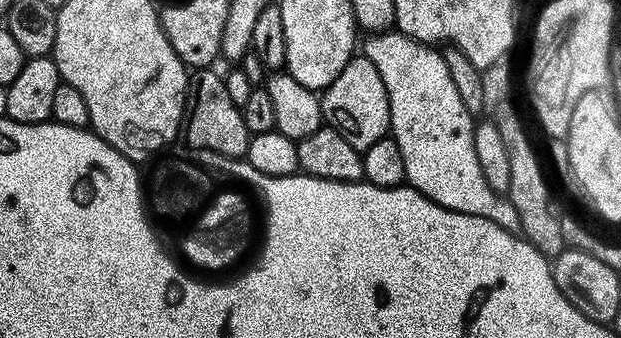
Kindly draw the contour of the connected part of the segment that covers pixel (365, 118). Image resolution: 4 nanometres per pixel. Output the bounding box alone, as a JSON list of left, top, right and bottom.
[319,53,391,153]

